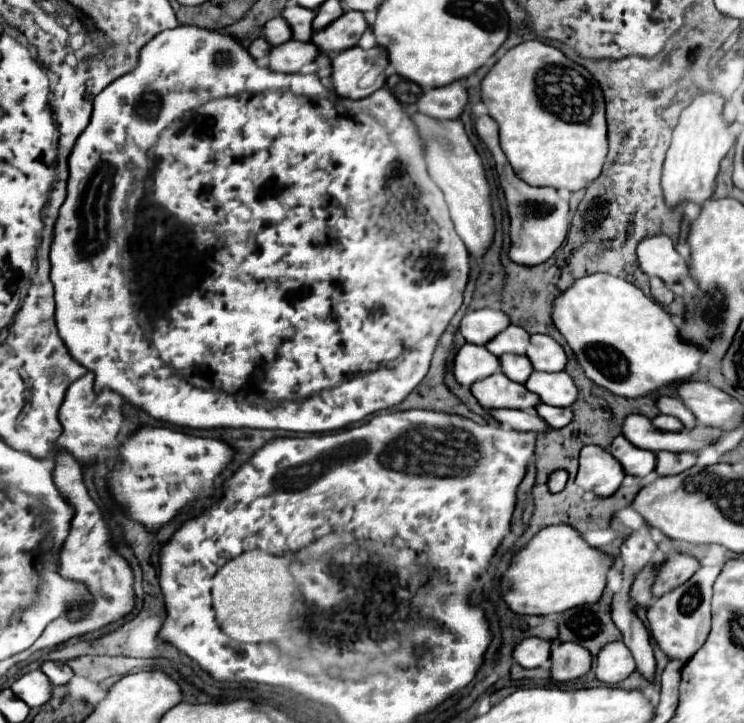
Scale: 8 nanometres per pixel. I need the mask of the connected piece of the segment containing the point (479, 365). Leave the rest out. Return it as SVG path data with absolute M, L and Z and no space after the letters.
M464 343L456 357L454 357L454 367L452 373L460 385L470 387L474 381L486 379L494 373L500 371L500 361L496 355L492 355L486 347L482 345L472 345Z

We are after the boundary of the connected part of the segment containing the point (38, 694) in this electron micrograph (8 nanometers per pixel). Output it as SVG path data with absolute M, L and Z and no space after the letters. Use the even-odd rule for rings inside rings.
M30 671L16 679L10 687L18 699L22 699L28 707L40 707L50 699L48 677L42 671Z

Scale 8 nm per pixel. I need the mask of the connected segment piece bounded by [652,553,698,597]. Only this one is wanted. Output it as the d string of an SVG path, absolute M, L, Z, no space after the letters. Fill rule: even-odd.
M684 553L670 555L666 559L666 563L662 563L662 567L660 567L660 575L652 589L654 597L662 597L664 593L682 585L684 581L688 581L694 575L696 569L698 569L698 561L692 555L684 555Z

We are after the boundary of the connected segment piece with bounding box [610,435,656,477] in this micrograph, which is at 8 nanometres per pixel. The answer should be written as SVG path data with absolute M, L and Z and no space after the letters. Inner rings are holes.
M616 437L610 445L610 453L622 463L624 471L634 477L646 477L656 467L656 455L634 447L626 437Z

